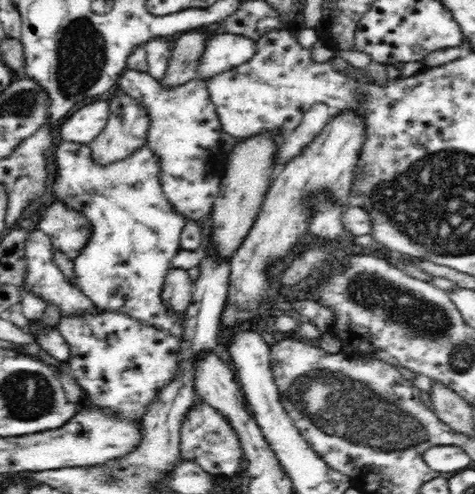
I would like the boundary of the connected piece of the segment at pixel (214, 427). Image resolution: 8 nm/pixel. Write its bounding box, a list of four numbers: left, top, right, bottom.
[180,397,241,478]

